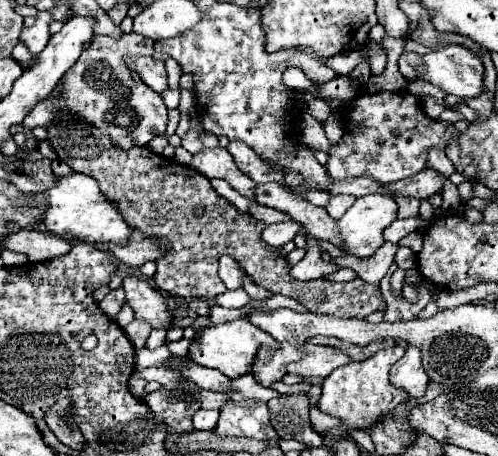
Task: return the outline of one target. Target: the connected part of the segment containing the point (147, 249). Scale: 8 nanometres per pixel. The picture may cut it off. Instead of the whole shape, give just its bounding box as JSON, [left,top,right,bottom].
[108,231,162,267]

